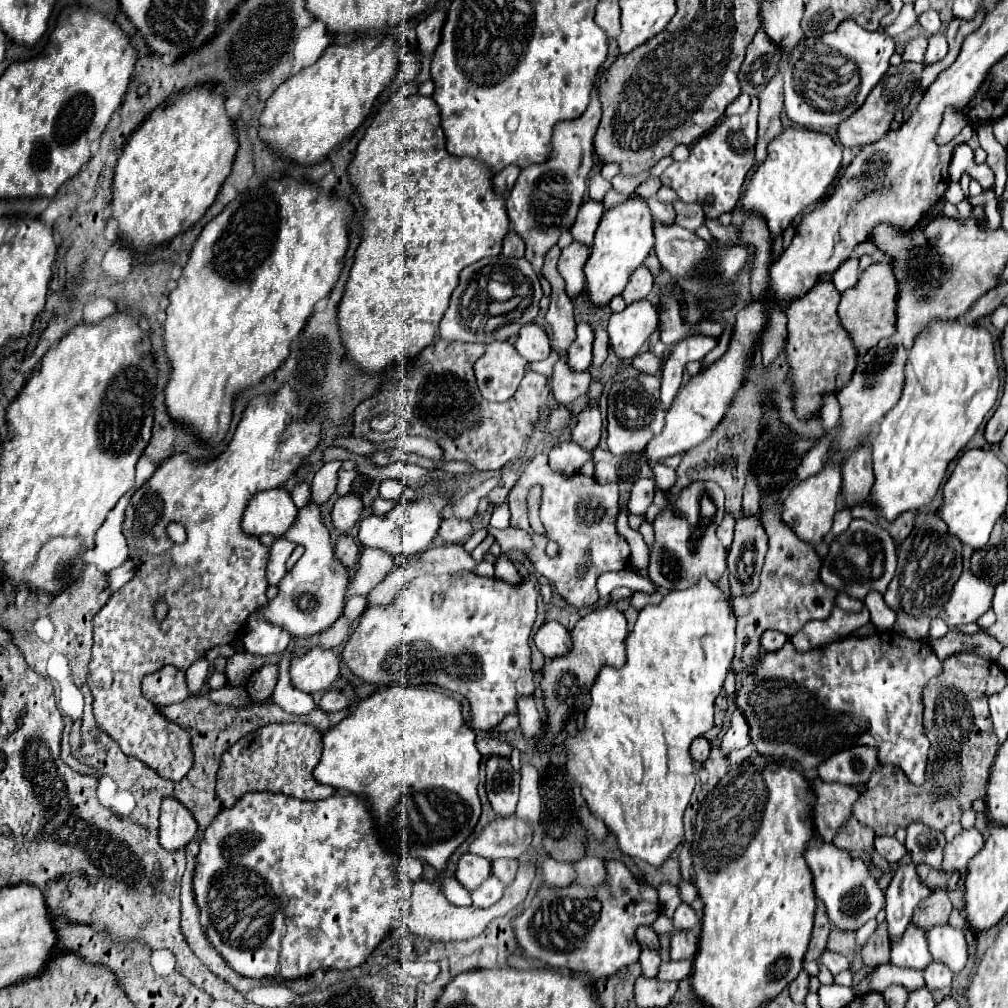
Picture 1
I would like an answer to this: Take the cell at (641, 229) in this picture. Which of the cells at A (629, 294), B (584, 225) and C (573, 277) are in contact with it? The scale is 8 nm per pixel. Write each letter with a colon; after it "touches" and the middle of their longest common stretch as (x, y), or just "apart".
A: touches (629, 278)
B: touches (596, 229)
C: touches (584, 271)

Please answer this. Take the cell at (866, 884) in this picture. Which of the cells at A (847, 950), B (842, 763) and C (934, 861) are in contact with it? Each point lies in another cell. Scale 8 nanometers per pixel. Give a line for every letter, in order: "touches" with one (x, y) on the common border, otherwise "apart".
A: touches (842, 930)
B: apart
C: apart

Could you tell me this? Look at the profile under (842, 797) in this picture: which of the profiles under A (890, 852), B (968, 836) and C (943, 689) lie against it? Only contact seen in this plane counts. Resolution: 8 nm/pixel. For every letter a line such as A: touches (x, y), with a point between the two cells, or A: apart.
A: apart
B: apart
C: touches (855, 803)

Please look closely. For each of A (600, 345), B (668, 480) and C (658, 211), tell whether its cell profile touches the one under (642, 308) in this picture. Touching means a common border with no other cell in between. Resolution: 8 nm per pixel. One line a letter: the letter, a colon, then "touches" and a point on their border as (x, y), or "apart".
A: touches (608, 339)
B: apart
C: apart

